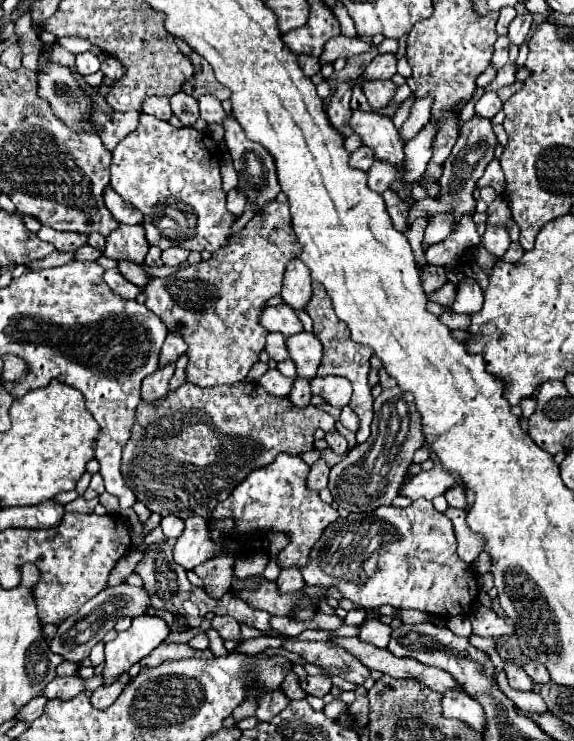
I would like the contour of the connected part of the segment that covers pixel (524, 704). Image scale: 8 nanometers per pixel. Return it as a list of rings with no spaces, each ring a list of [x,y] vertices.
[[[495,668],[495,678],[497,678],[497,683],[499,688],[503,693],[520,709],[530,713],[544,713],[548,711],[546,704],[544,703],[541,696],[533,691],[530,692],[521,692],[515,689],[512,689],[509,686],[508,680],[505,673],[498,668]]]

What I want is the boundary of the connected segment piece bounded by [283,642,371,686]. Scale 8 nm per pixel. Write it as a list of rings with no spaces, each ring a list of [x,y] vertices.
[[[287,642],[283,648],[301,656],[303,662],[321,666],[327,674],[341,676],[343,680],[359,686],[371,674],[359,658],[339,646],[333,646],[331,642]]]

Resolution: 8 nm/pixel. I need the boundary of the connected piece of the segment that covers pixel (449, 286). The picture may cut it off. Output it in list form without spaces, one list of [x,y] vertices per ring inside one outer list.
[[[447,282],[437,292],[428,295],[428,300],[439,303],[443,306],[451,306],[456,299],[457,285]]]

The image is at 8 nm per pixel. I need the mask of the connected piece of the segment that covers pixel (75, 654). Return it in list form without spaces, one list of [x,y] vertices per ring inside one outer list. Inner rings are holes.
[[[119,584],[113,588],[107,588],[103,592],[99,592],[95,598],[91,598],[77,614],[73,614],[71,618],[67,618],[67,622],[63,622],[55,634],[55,638],[51,640],[49,648],[55,654],[61,654],[65,660],[73,660],[73,662],[81,662],[85,658],[89,658],[91,648],[103,640],[103,636],[113,630],[115,622],[121,616],[141,616],[145,614],[145,610],[149,608],[149,598],[147,592],[143,588],[131,586],[131,584]]]

